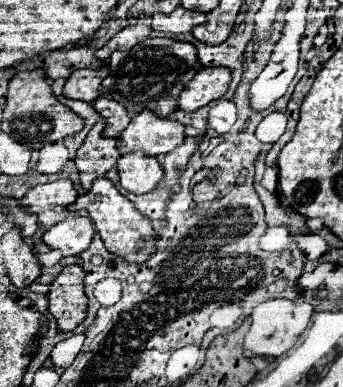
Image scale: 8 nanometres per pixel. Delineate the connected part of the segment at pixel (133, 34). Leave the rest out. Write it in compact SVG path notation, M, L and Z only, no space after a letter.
M135 24L135 26L127 26L123 28L121 32L117 32L103 48L99 48L95 52L95 56L101 60L101 62L107 62L109 56L115 52L115 50L129 50L133 48L137 42L141 42L143 38L149 36L149 28L147 26L141 26L141 24Z

